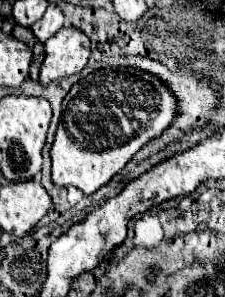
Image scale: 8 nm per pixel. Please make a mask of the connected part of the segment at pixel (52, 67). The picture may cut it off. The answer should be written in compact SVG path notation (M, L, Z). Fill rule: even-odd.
M63 27L55 37L45 43L45 59L41 65L39 83L47 85L51 81L79 73L89 59L89 39L75 27Z

